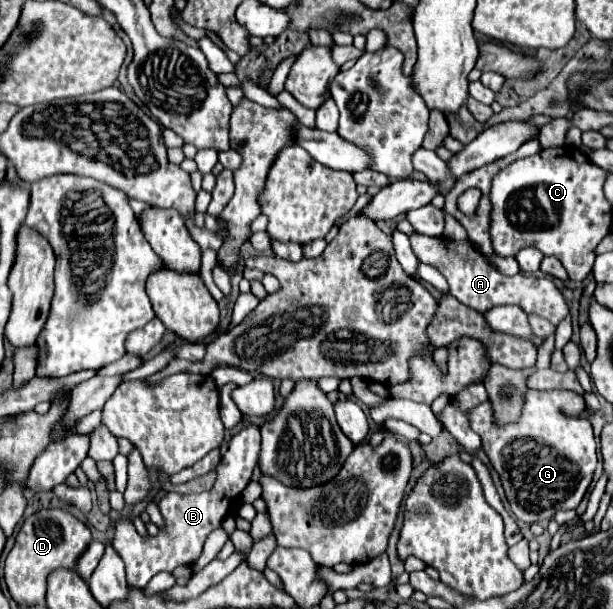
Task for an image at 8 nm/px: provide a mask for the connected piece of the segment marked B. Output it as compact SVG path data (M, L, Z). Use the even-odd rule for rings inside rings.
M254 425L242 427L240 433L236 433L226 453L222 455L220 465L216 467L218 479L214 487L200 495L180 495L180 493L166 493L158 501L158 509L164 517L164 527L160 527L158 535L140 535L136 527L128 519L118 519L114 525L114 549L126 563L126 577L128 585L132 587L146 587L148 581L160 573L160 571L174 571L180 565L194 565L198 557L202 555L204 541L210 531L222 525L224 517L230 513L232 505L240 499L240 493L250 483L250 475L254 469L254 463L260 453L260 429Z

